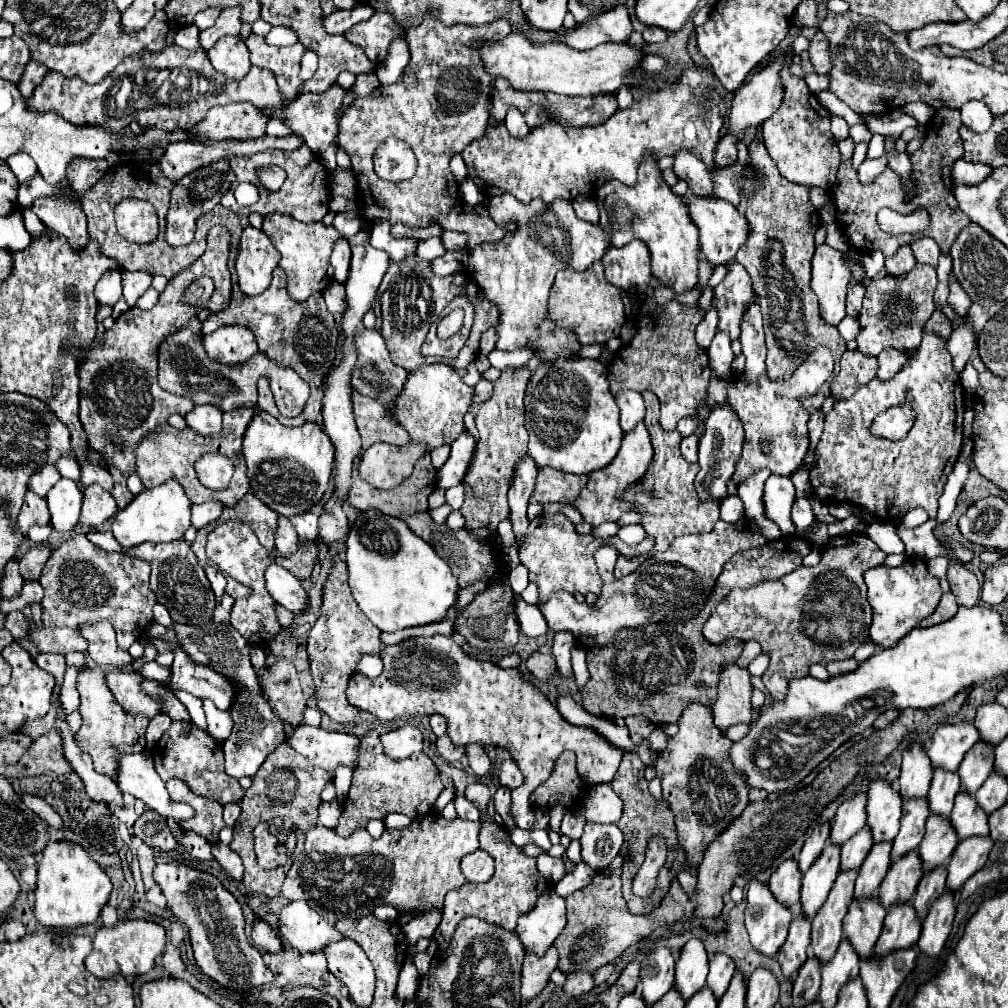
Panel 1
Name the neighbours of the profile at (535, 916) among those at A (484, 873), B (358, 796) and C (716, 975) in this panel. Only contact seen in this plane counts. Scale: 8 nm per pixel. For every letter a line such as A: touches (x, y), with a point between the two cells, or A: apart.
A: apart
B: apart
C: apart

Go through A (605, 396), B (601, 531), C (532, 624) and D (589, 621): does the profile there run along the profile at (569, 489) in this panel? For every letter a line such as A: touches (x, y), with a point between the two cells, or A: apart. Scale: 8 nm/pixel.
A: touches (563, 470)
B: apart
C: apart
D: apart

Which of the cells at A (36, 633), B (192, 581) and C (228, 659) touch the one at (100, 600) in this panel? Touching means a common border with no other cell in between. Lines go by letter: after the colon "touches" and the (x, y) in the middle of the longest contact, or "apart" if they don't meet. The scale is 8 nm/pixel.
A: touches (60, 627)
B: touches (127, 554)
C: touches (152, 611)

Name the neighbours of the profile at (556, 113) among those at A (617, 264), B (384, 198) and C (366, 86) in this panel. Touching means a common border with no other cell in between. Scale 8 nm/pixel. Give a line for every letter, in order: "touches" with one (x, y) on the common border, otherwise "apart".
A: apart
B: touches (490, 100)
C: apart

